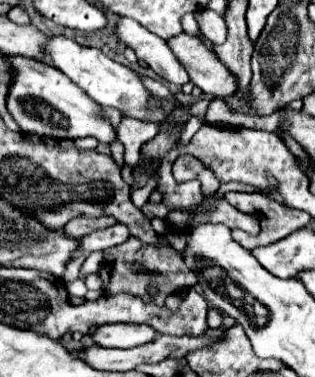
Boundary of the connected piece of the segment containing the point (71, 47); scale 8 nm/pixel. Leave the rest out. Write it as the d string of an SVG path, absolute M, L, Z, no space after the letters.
M53 35L45 41L43 45L43 55L45 59L57 67L59 71L63 71L73 83L77 83L77 87L81 87L91 99L95 99L99 105L107 105L107 107L115 107L125 115L131 115L135 119L141 121L159 121L163 125L169 123L169 119L163 117L161 109L147 109L147 99L149 99L149 91L143 87L139 75L135 71L131 71L129 67L109 59L101 49L91 49L91 47L83 47L79 43L75 43L73 39L61 37L61 35Z

